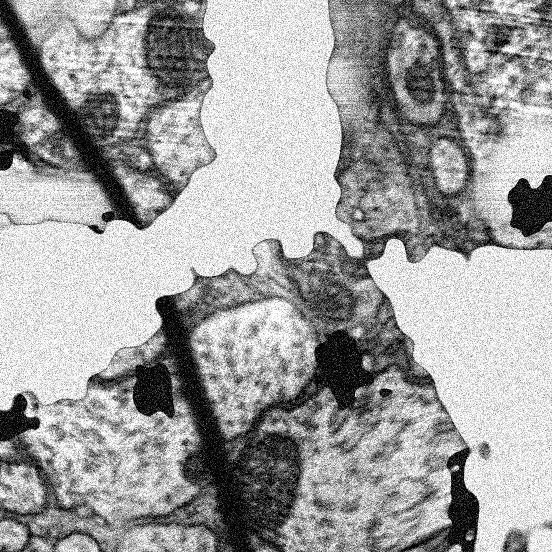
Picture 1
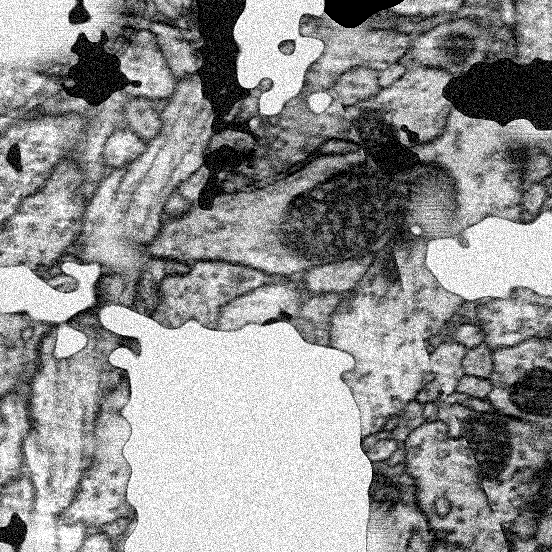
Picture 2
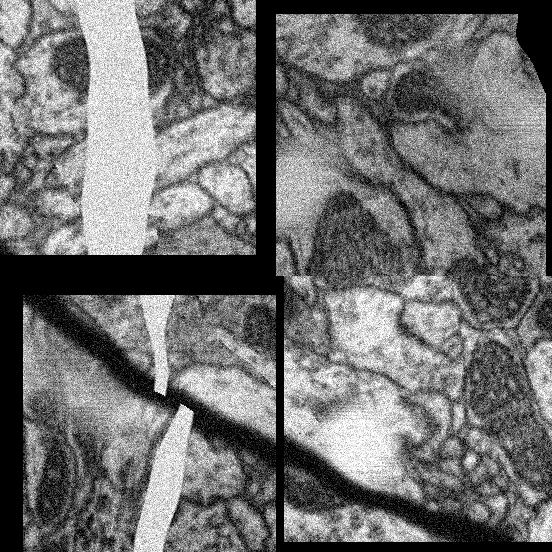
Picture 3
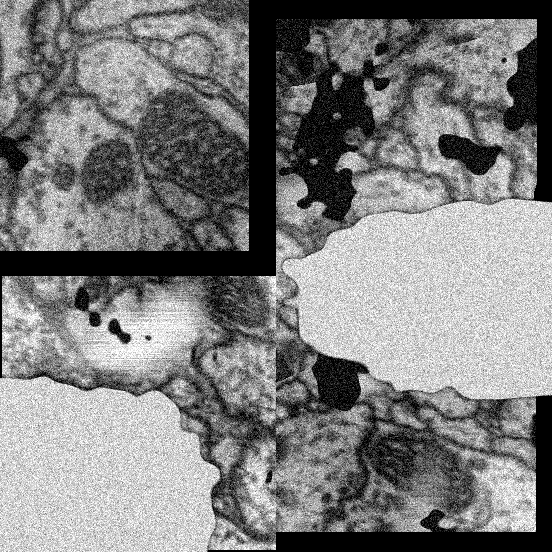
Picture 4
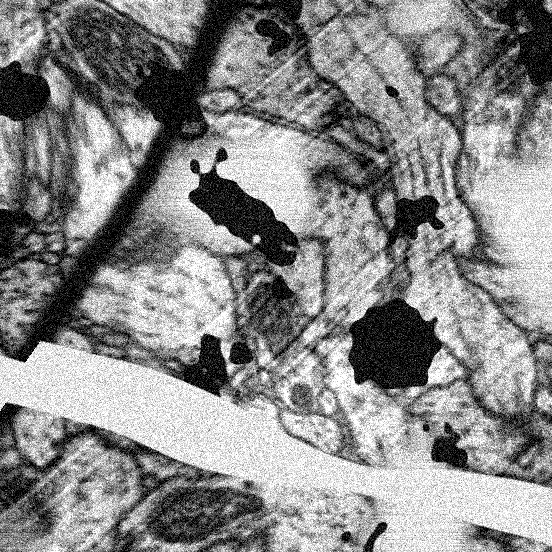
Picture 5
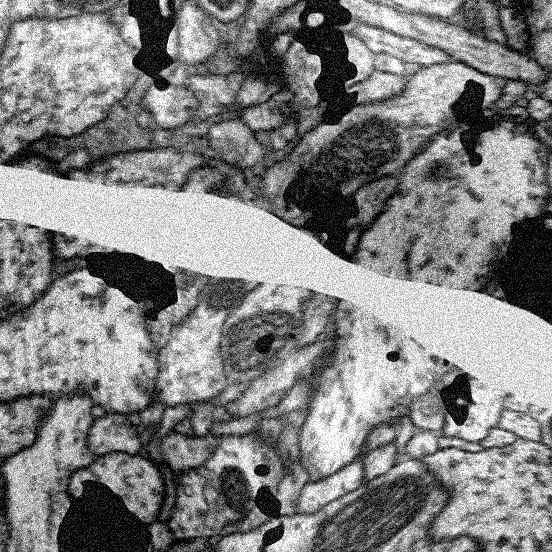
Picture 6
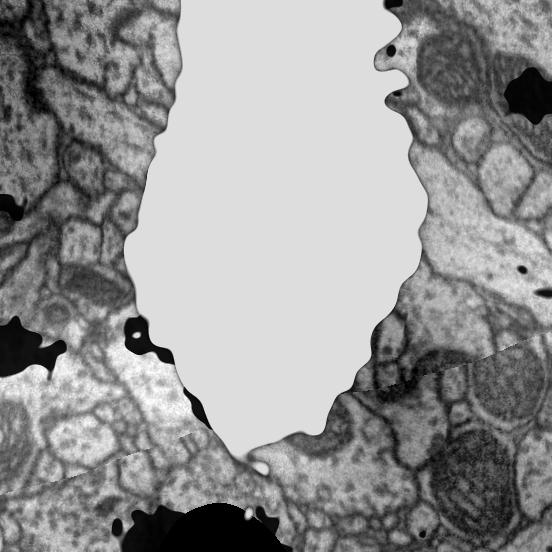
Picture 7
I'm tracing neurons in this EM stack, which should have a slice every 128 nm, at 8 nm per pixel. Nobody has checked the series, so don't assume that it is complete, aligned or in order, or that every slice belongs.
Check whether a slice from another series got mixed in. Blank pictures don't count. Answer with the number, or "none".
1

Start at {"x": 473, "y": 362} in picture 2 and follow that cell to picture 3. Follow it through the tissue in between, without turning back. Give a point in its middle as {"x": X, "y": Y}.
{"x": 268, "y": 477}

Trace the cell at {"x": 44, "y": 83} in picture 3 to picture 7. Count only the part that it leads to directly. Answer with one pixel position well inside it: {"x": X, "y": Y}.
{"x": 152, "y": 89}

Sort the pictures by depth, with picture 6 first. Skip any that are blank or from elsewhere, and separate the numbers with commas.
6, 4, 2, 5, 7, 3

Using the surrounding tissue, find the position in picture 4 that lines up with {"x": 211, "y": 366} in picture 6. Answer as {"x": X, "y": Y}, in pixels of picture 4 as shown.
{"x": 285, "y": 96}

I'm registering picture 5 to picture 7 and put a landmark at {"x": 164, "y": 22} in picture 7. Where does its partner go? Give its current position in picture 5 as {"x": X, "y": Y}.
{"x": 517, "y": 352}

